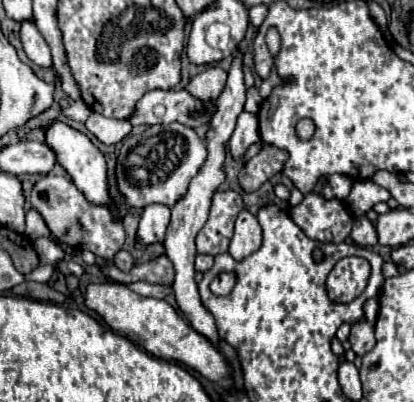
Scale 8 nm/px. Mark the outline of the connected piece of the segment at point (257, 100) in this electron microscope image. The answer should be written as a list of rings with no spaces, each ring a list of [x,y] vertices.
[[[253,86],[251,89],[248,89],[246,92],[246,102],[244,105],[244,110],[257,114],[263,103],[263,99],[260,96],[257,87]]]

